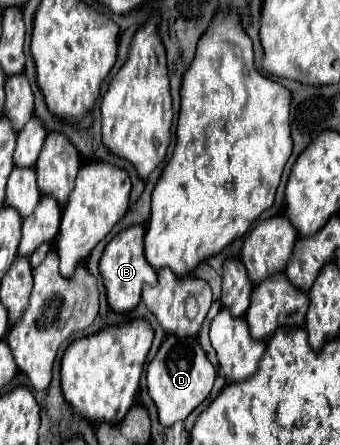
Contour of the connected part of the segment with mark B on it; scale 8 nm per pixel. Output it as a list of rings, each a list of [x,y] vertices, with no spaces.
[[[135,224],[131,228],[121,230],[103,250],[103,256],[101,256],[101,262],[99,262],[99,272],[103,276],[103,284],[105,284],[105,290],[107,290],[109,306],[115,312],[133,310],[139,304],[139,300],[141,300],[143,286],[157,282],[155,270],[147,264],[147,260],[143,256],[143,236],[145,236],[145,228]]]

